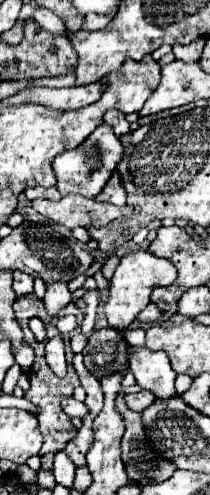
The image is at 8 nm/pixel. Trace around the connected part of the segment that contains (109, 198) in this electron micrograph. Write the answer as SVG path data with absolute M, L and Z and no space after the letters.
M115 171L109 179L109 183L105 185L105 189L95 197L95 201L107 201L107 203L113 203L117 207L123 207L125 205L125 189L121 185L121 177L119 173Z

